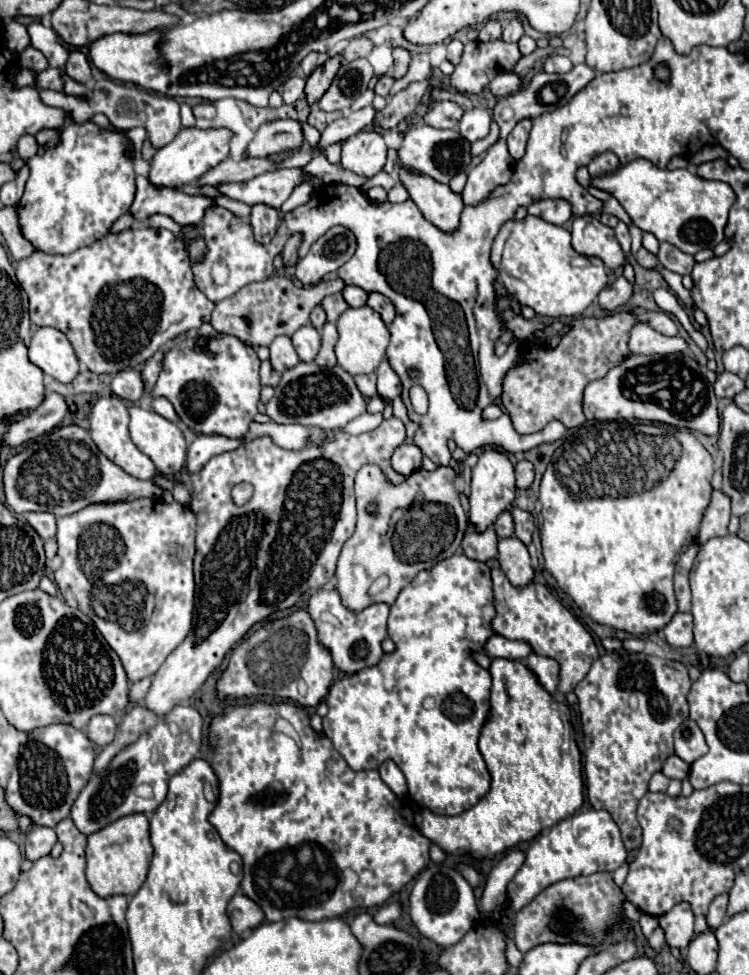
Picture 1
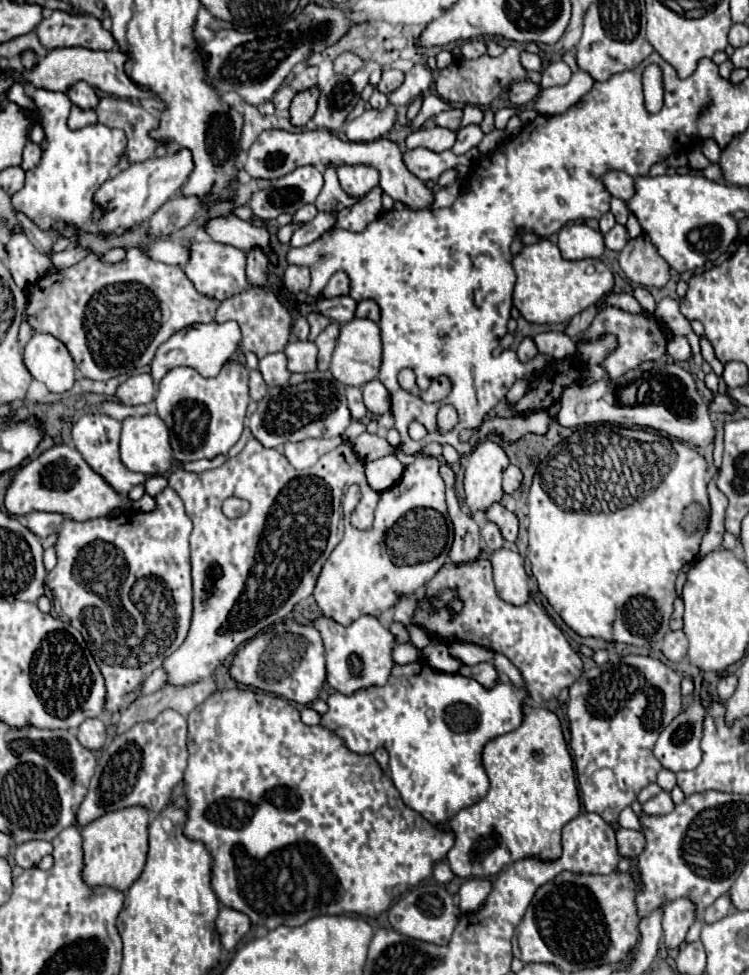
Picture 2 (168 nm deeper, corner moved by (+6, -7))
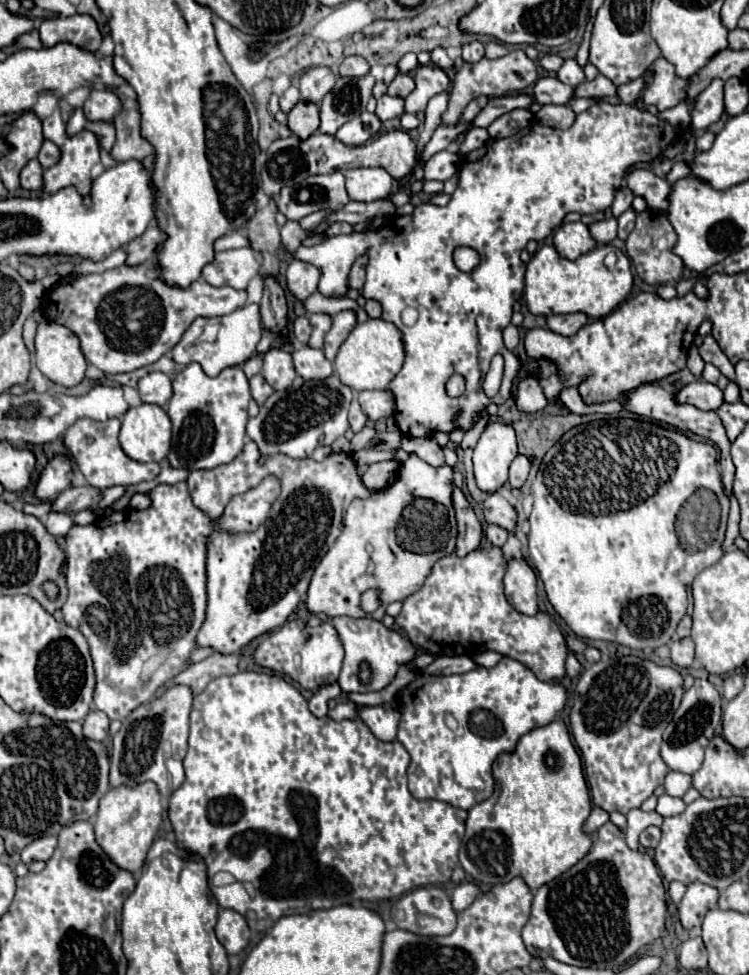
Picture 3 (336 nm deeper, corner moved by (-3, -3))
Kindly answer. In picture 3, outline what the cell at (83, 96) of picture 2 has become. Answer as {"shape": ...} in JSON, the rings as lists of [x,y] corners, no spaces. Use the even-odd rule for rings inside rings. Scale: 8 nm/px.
{"shape":[[[106,89],[92,91],[90,99],[84,103],[84,115],[88,121],[112,123],[120,109],[122,109],[120,99],[112,91],[106,91]]]}

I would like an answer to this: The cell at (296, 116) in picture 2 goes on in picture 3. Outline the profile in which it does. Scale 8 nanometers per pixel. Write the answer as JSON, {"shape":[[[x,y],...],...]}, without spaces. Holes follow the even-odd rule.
{"shape":[[[298,103],[288,113],[288,129],[298,139],[308,139],[314,131],[318,131],[318,107],[314,103]]]}

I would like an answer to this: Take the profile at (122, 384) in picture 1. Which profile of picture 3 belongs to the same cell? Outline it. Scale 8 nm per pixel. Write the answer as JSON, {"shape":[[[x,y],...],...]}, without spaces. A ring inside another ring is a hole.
{"shape":[[[152,371],[138,383],[138,393],[144,403],[164,407],[172,397],[172,379],[160,371]]]}

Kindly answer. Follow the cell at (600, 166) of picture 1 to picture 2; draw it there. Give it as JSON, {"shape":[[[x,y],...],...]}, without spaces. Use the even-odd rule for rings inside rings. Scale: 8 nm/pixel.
{"shape":[[[607,171],[601,179],[603,179],[605,189],[613,197],[627,201],[633,195],[633,177],[629,177],[627,173],[623,173],[623,171]]]}

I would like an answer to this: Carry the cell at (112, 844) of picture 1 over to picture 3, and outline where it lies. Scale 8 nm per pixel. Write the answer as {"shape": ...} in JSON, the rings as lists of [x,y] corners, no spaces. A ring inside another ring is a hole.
{"shape":[[[152,781],[140,783],[136,787],[120,785],[120,787],[110,787],[108,793],[100,799],[94,831],[96,831],[96,841],[98,845],[118,863],[118,867],[126,871],[140,871],[146,859],[148,849],[154,843],[154,837],[160,831],[162,823],[162,801],[158,787]]]}

